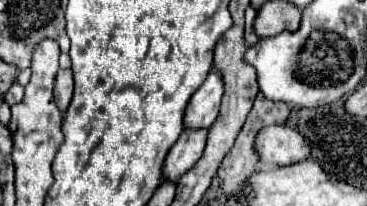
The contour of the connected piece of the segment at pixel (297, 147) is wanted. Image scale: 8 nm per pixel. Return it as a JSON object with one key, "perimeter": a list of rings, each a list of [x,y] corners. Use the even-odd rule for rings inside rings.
{"perimeter":[[[266,126],[258,134],[256,150],[264,168],[280,168],[306,160],[312,144],[308,138],[288,126]]]}

